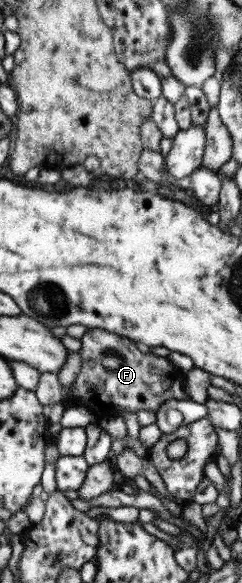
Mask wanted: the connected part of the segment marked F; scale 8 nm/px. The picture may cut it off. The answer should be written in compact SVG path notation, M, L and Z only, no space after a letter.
M87 328L79 341L80 370L69 387L62 387L57 382L55 373L39 374L39 381L32 392L42 406L54 403L62 405L64 409L67 406L83 406L94 413L98 422L115 415L122 418L127 412L133 413L140 409L154 411L168 399L190 399L184 388L186 374L178 370L168 357L160 357L151 352L141 353L132 341L99 328Z

